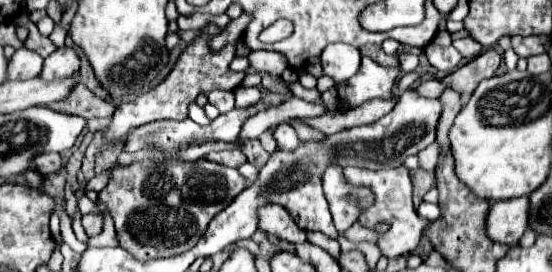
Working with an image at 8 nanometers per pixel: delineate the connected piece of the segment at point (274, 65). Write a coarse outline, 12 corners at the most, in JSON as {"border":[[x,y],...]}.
{"border":[[250,52],[256,72],[280,76],[288,68],[278,52]]}

